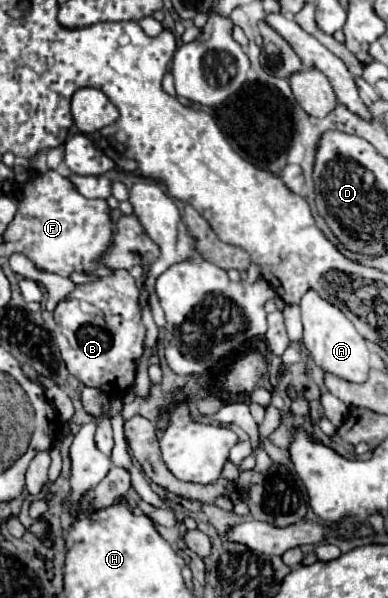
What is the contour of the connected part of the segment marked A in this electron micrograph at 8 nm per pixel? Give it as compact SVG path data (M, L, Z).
M309 291L301 299L301 313L303 313L303 343L309 349L313 361L325 371L333 373L339 379L351 383L363 383L369 373L369 347L367 341L359 335L355 325L345 317L343 311L329 305L315 291Z

